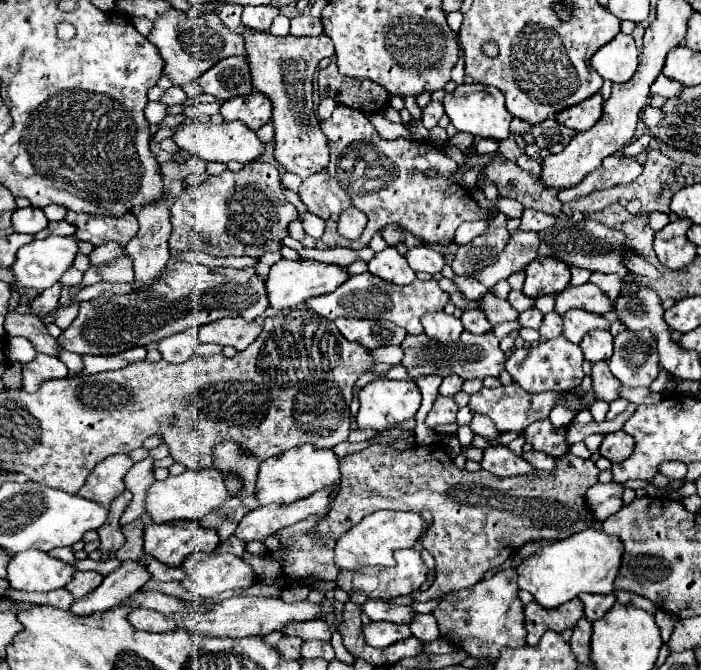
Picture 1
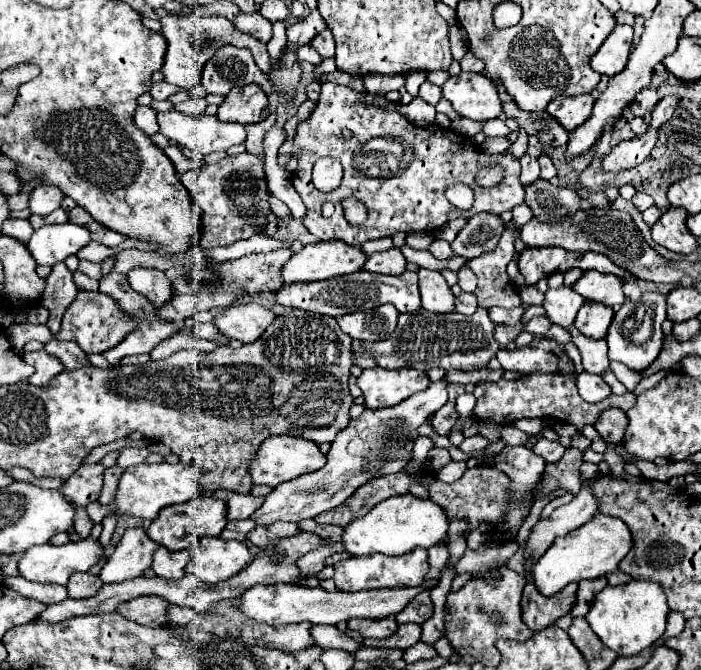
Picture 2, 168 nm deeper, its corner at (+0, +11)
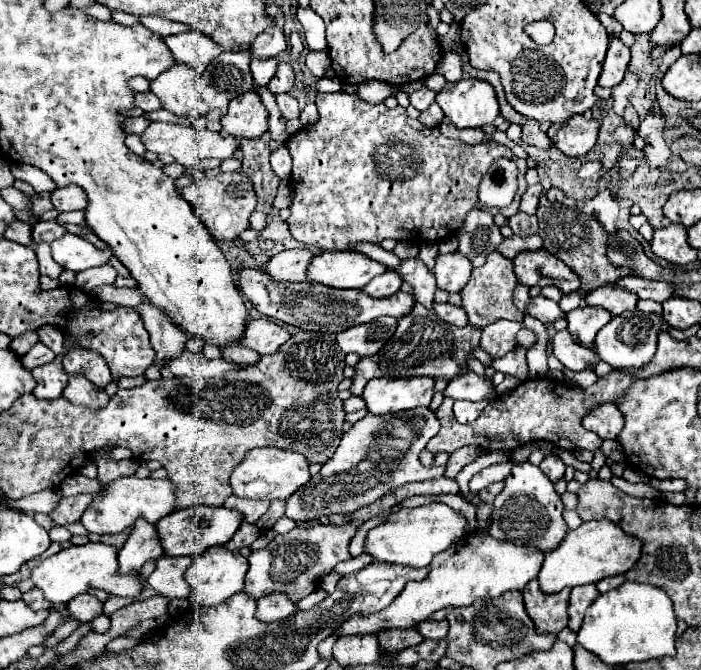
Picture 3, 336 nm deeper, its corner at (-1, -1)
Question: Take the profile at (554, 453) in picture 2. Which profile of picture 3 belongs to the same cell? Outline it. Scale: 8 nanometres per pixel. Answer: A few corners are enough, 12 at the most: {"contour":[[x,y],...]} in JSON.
{"contour":[[554,454],[544,456],[540,470],[558,482],[564,476],[564,462]]}

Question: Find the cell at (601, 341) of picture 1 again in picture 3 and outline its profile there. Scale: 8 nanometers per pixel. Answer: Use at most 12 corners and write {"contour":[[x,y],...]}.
{"contour":[[580,306],[566,314],[568,330],[586,348],[612,320],[604,308]]}

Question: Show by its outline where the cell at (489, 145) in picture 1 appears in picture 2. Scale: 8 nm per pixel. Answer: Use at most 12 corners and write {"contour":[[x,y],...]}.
{"contour":[[501,116],[487,120],[485,136],[507,138],[511,130]]}

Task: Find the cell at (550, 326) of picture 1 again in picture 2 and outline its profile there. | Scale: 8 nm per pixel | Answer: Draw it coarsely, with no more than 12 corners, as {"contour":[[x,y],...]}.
{"contour":[[535,316],[525,324],[525,330],[545,336],[551,328],[547,316]]}

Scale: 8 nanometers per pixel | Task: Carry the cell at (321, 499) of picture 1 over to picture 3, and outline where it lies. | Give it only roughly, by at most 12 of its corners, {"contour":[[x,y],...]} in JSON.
{"contour":[[430,408],[370,416],[288,500],[294,522],[352,514],[444,475],[418,454]]}

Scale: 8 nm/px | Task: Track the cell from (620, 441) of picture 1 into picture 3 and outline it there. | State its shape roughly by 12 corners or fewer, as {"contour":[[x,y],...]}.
{"contour":[[616,404],[594,408],[584,420],[586,430],[602,440],[616,440],[624,416]]}

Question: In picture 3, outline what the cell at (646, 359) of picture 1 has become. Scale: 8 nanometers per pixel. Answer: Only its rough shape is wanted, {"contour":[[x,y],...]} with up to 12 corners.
{"contour":[[614,316],[596,336],[612,368],[642,368],[658,346],[662,318]]}

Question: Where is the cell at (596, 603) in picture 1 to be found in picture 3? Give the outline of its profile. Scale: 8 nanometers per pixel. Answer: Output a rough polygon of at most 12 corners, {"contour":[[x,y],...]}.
{"contour":[[594,584],[572,588],[568,628],[578,632],[586,608],[598,598]]}

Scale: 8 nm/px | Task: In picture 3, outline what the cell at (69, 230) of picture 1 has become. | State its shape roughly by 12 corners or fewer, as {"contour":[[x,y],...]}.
{"contour":[[38,222],[32,227],[34,242],[54,242],[66,228],[58,222]]}

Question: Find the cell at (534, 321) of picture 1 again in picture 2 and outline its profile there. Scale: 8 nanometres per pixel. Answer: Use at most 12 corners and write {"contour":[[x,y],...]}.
{"contour":[[537,286],[521,288],[519,296],[525,306],[541,306],[543,294]]}

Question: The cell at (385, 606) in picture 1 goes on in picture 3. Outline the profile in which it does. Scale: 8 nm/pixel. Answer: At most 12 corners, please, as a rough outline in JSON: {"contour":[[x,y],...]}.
{"contour":[[448,620],[416,624],[424,638],[438,640],[448,634]]}

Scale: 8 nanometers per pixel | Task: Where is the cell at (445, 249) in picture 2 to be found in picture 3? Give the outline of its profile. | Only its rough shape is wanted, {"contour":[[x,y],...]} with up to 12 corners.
{"contour":[[458,252],[436,256],[438,288],[462,290],[472,272]]}

